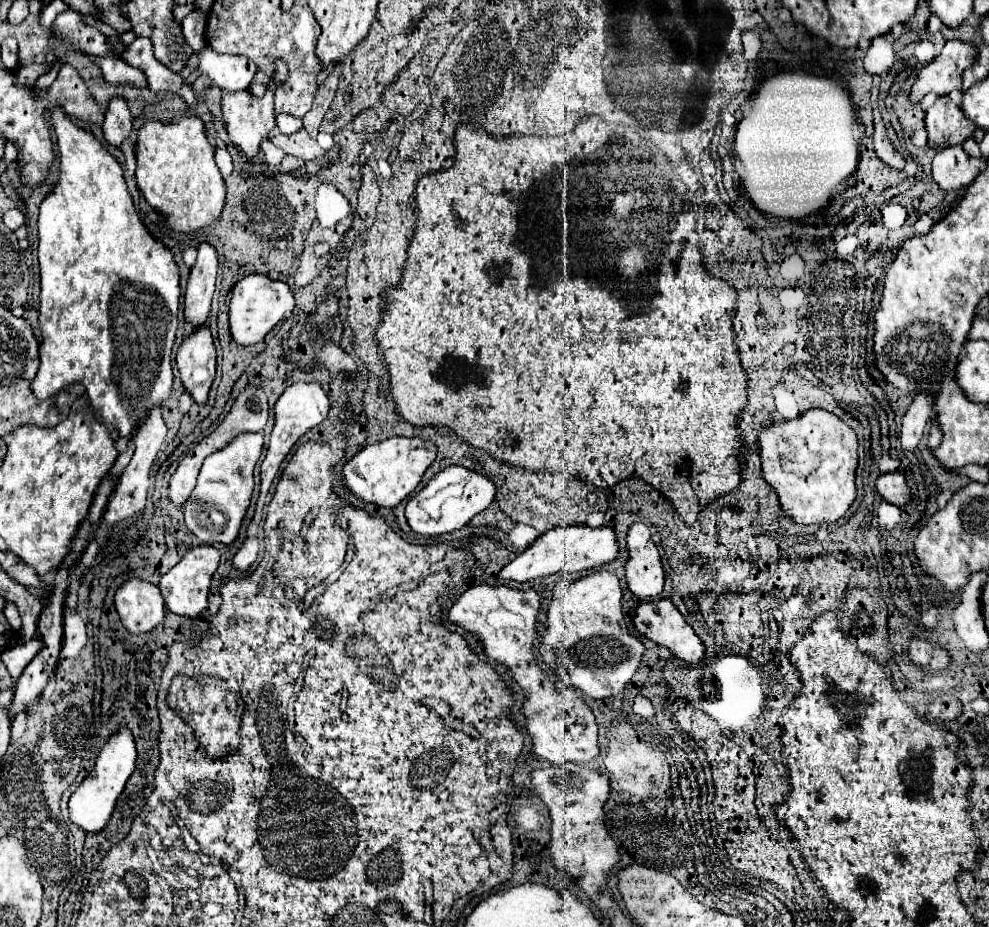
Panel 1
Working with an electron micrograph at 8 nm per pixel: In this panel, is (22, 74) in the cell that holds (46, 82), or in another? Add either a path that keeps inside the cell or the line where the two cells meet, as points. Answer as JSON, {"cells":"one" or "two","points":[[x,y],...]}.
{"cells":"two","points":[[34,87],[38,78],[42,75],[46,75],[52,69],[52,67]]}

